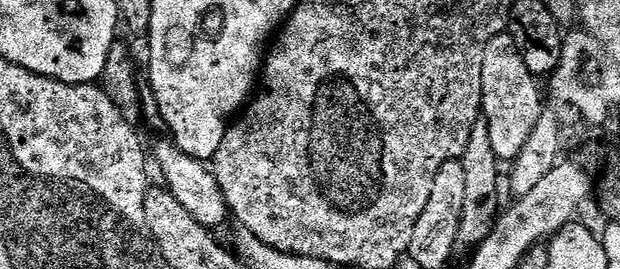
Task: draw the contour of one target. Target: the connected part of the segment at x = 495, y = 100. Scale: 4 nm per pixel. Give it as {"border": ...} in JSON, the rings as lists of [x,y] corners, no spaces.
{"border":[[[502,32],[490,43],[486,43],[482,55],[482,110],[483,120],[488,122],[490,144],[494,147],[494,155],[501,162],[511,163],[526,147],[526,141],[534,131],[542,112],[540,106],[540,89],[537,78],[522,63],[522,55],[518,51],[518,43],[508,32]]]}

